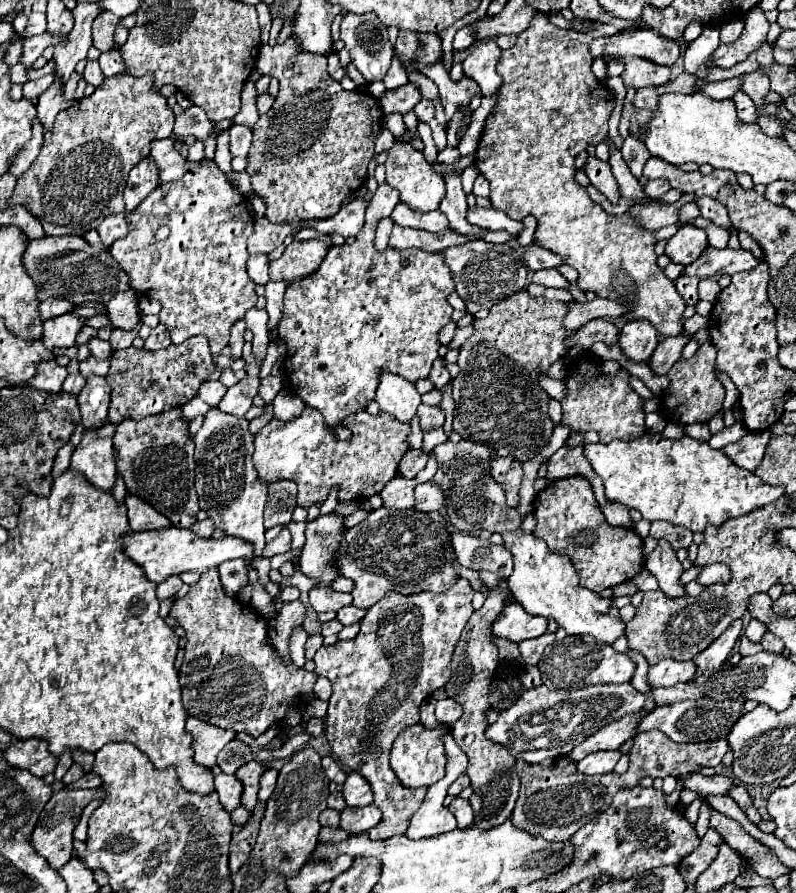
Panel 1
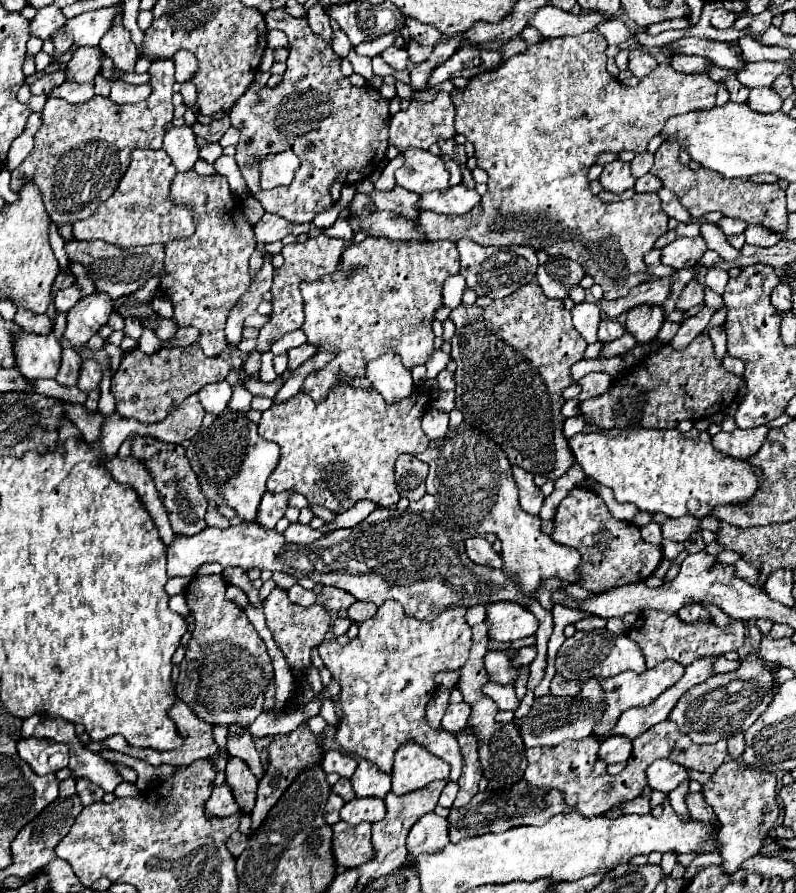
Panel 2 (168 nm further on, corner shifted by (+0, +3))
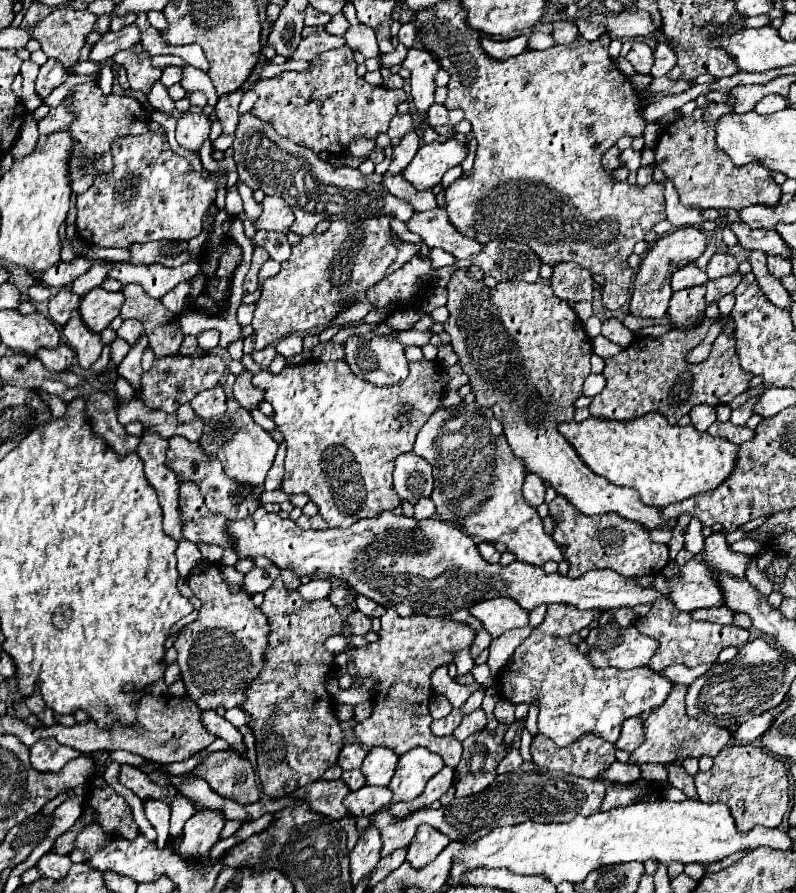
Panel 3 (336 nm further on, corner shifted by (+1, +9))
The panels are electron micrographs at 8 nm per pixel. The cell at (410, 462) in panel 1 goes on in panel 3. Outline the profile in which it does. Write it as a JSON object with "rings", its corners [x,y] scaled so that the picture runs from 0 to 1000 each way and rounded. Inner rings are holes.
{"rings":[[[505,507],[495,516],[495,548],[497,552],[523,563],[528,557],[540,557],[543,552],[543,523],[520,507]]]}

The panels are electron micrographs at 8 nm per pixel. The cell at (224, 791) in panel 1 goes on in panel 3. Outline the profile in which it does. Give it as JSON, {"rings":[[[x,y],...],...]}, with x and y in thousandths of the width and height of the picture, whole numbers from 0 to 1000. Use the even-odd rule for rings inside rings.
{"rings":[[[249,908],[234,919],[234,937],[221,953],[231,960],[256,960],[276,942],[279,926],[281,913],[274,913],[274,908]]]}

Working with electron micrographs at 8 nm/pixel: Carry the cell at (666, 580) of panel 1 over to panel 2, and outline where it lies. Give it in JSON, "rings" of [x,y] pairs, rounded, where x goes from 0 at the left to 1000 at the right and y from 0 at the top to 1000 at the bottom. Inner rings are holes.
{"rings":[[[863,677],[863,682],[853,684],[853,691],[861,698],[876,698],[876,695],[893,695],[891,684],[886,684],[881,677]]]}

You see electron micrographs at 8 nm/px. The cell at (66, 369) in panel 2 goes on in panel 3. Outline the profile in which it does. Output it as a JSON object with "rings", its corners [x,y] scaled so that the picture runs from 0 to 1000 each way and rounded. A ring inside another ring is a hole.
{"rings":[[[75,384],[70,391],[48,393],[48,402],[60,415],[83,415],[93,402],[93,393],[83,384]]]}

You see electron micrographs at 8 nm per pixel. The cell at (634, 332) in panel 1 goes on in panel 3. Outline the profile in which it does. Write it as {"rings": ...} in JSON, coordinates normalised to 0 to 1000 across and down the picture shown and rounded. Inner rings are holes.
{"rings":[[[857,254],[829,265],[809,286],[807,297],[799,306],[796,326],[791,333],[791,353],[812,355],[812,357],[832,357],[839,348],[839,337],[844,333],[842,308],[854,299],[872,295],[884,283],[884,279],[887,279],[887,263],[877,254]]]}

